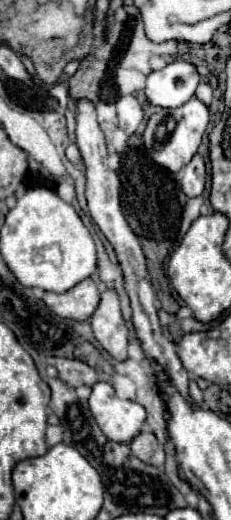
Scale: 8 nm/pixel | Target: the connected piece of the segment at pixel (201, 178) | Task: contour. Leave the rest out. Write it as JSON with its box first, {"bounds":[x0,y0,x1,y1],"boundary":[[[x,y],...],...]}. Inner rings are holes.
{"bounds":[176,155,207,197],"boundary":[[[195,155],[189,165],[185,165],[176,175],[181,189],[187,197],[199,197],[205,191],[205,179],[207,179],[207,167],[205,159],[201,155]]]}

